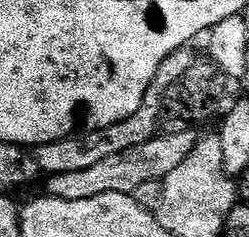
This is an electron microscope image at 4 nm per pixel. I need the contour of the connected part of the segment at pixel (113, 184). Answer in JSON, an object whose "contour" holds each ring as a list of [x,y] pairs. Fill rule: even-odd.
{"contour":[[[192,129],[179,134],[163,133],[154,136],[149,142],[140,143],[137,147],[131,147],[119,155],[111,155],[107,159],[102,159],[101,162],[93,164],[92,167],[83,167],[83,171],[52,174],[46,180],[49,182],[46,183],[44,192],[48,196],[58,197],[59,199],[95,199],[95,195],[107,195],[108,193],[127,193],[132,195],[135,187],[141,186],[142,183],[164,182],[165,177],[171,175],[171,171],[175,171],[175,167],[179,167],[179,163],[183,163],[183,159],[187,159],[187,155],[191,155],[191,151],[197,145],[198,140],[198,134]]]}

